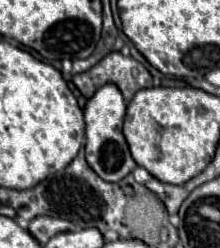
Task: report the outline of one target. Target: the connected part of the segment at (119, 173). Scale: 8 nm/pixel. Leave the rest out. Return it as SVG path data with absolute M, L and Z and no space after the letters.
M106 83L100 87L84 107L84 121L86 121L86 161L88 165L110 183L124 179L134 167L136 161L130 155L128 143L122 135L122 119L126 113L126 101L120 95L120 89L114 83Z

